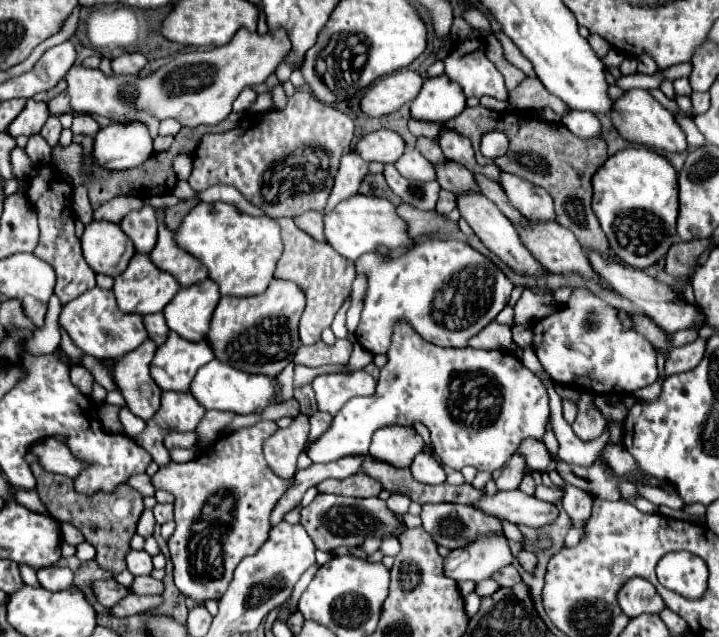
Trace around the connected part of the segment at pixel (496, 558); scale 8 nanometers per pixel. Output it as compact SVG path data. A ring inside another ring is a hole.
M506 536L480 538L478 542L452 550L444 560L444 574L456 582L480 582L512 562Z

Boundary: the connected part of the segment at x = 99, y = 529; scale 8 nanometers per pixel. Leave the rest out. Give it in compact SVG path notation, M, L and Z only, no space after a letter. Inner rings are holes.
M30 464L30 468L36 478L36 492L42 500L42 504L48 508L48 512L58 520L64 520L64 522L76 526L86 536L86 540L96 548L96 562L102 568L106 568L114 576L118 572L122 572L126 568L124 556L130 550L130 538L134 536L138 518L144 510L142 496L128 484L120 484L118 490L114 490L112 494L96 492L94 496L86 496L86 494L74 492L74 480L68 476L48 472L40 464ZM112 504L130 504L130 506L128 506L128 510L120 510Z

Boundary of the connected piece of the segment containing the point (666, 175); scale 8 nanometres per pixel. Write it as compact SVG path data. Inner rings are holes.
M628 146L606 160L594 174L592 210L600 220L612 252L628 266L648 268L666 256L668 248L678 242L678 174L670 160L646 150Z

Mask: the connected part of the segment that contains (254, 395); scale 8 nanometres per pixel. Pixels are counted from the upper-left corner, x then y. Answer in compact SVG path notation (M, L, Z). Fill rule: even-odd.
M214 358L210 364L206 364L198 370L190 390L192 390L194 398L206 410L224 410L224 412L234 412L234 414L254 414L256 410L264 410L266 406L278 404L276 396L280 394L280 384L278 384L276 378L248 374L248 372L236 370L230 364L224 364L224 362Z

